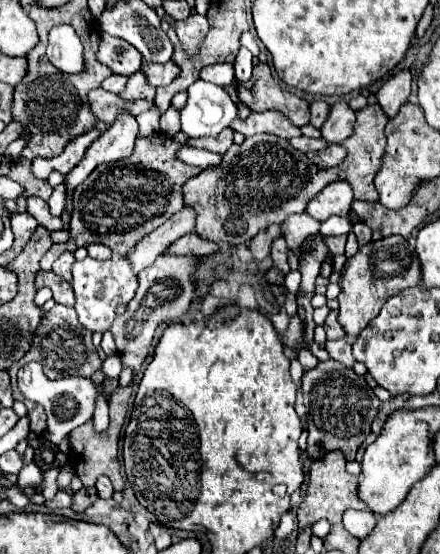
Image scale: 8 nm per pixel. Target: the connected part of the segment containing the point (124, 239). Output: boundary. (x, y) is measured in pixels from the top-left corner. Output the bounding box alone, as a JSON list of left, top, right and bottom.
[41,133,201,270]

